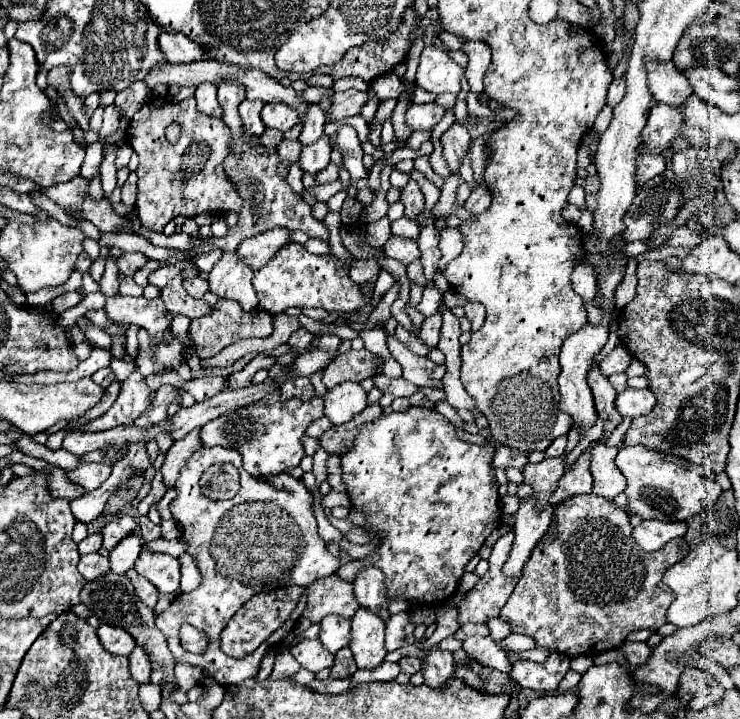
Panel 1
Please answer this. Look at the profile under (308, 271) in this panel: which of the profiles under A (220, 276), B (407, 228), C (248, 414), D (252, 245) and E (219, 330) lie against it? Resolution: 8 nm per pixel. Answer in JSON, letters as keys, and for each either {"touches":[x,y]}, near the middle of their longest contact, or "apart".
{"A":{"touches":[253,289]},"B":"apart","C":"apart","D":{"touches":[273,255]},"E":{"touches":[264,310]}}

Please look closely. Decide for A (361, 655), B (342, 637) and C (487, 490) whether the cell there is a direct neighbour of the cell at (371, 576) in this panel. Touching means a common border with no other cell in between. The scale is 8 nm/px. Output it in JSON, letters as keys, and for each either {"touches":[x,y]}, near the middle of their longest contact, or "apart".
{"A":{"touches":[374,613]},"B":"apart","C":{"touches":[381,576]}}

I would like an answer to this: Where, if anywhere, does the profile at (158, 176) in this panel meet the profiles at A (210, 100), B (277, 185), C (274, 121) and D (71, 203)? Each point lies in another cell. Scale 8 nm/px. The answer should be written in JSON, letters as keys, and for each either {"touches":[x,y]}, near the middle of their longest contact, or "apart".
{"A":{"touches":[203,113]},"B":{"touches":[223,167]},"C":"apart","D":"apart"}

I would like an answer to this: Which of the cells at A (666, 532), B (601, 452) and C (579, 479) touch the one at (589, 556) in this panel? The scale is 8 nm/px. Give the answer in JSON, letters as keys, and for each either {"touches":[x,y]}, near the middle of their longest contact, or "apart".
{"A":{"touches":[644,548]},"B":{"touches":[602,496]},"C":{"touches":[571,497]}}

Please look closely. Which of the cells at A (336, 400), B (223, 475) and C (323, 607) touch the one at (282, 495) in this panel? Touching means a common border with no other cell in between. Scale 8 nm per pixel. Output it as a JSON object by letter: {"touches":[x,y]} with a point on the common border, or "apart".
{"A":"apart","B":{"touches":[213,465]},"C":{"touches":[320,578]}}

